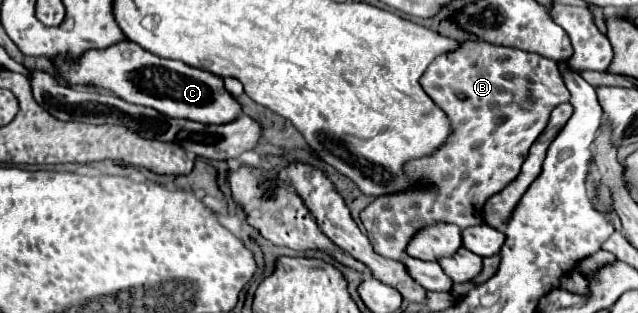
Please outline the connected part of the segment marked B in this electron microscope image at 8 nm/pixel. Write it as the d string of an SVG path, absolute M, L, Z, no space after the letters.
M480 40L464 42L460 44L460 50L436 58L432 66L428 66L422 78L422 86L424 90L428 90L432 100L436 100L436 104L444 108L446 114L450 114L452 122L456 122L456 130L452 138L448 138L448 142L442 146L442 150L436 150L436 154L432 154L432 158L422 158L406 166L408 174L412 174L420 182L428 186L434 184L438 188L434 194L430 194L430 188L414 188L400 194L380 196L360 214L362 224L368 230L368 238L372 242L374 252L392 260L402 260L408 238L412 238L412 234L420 226L426 226L438 220L452 222L460 228L482 224L484 202L500 188L504 188L508 182L512 182L512 178L516 178L524 158L528 156L530 146L546 128L550 112L558 104L570 100L570 92L554 60L548 60L540 54L516 50L516 48L492 46Z

